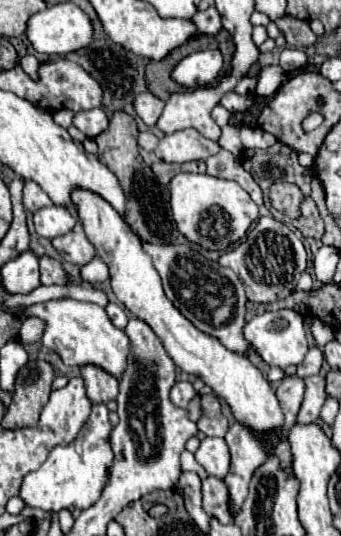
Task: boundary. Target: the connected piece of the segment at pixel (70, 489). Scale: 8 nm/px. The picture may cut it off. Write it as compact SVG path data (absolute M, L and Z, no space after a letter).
M94 402L92 416L88 418L86 426L78 432L78 436L66 446L56 446L38 470L24 476L20 498L32 508L54 510L54 512L60 512L62 508L70 512L76 508L80 510L90 508L100 498L102 488L108 480L108 466L112 466L112 460L114 460L110 442L106 440L110 432L112 432L112 426L108 422L106 404Z

